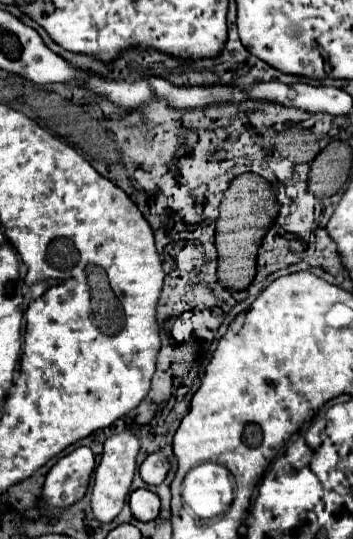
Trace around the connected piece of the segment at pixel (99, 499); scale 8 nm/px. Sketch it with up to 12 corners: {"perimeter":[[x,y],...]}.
{"perimeter":[[135,432],[105,440],[91,508],[111,522],[129,496],[141,440]]}

